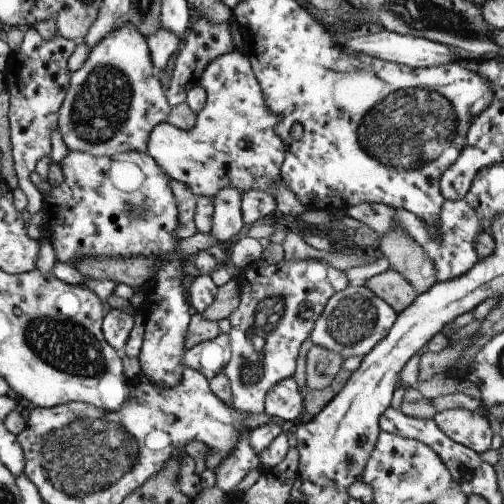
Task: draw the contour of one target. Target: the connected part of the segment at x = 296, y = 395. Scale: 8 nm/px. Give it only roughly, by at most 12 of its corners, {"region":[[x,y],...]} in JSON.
{"region":[[294,377],[272,386],[265,413],[289,425],[304,414]]}

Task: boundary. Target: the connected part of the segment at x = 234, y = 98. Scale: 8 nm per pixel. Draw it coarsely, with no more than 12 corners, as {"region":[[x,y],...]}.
{"region":[[248,56],[203,70],[196,124],[164,121],[147,153],[196,198],[271,191],[278,215],[305,208],[284,186]]}

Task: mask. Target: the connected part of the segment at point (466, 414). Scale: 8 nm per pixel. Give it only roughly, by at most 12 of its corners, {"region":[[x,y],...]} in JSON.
{"region":[[437,412],[433,421],[455,443],[479,455],[490,449],[486,415]]}

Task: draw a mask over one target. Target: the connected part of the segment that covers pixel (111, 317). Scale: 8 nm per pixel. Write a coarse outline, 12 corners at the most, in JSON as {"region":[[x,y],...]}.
{"region":[[108,308],[103,335],[121,352],[135,325],[136,312]]}

